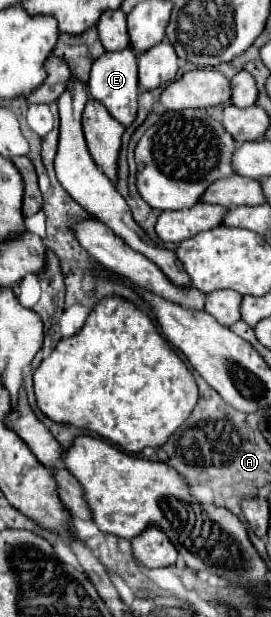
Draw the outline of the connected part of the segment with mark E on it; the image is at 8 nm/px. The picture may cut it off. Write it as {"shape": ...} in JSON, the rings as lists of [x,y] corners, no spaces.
{"shape":[[[126,48],[122,52],[102,54],[90,70],[88,88],[92,98],[104,104],[112,118],[116,118],[122,126],[130,126],[136,120],[136,110],[138,110],[138,68],[134,52]]]}

